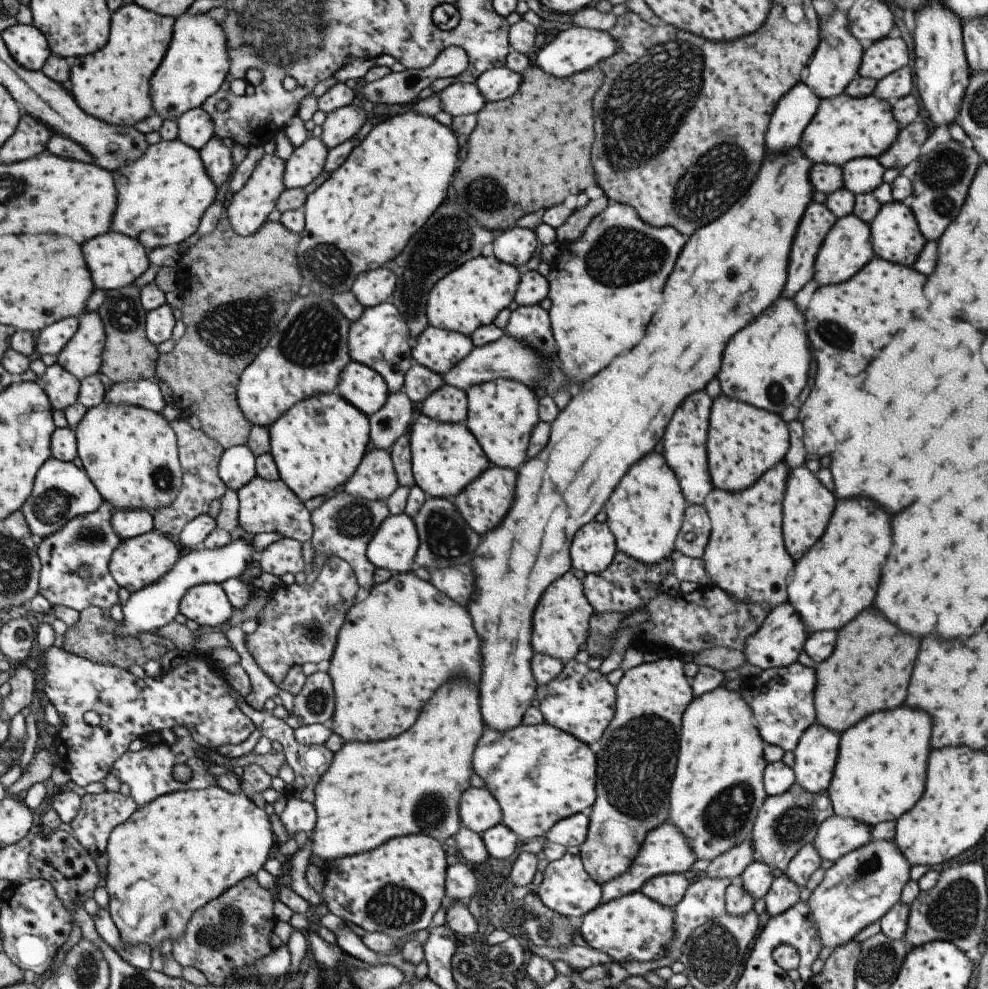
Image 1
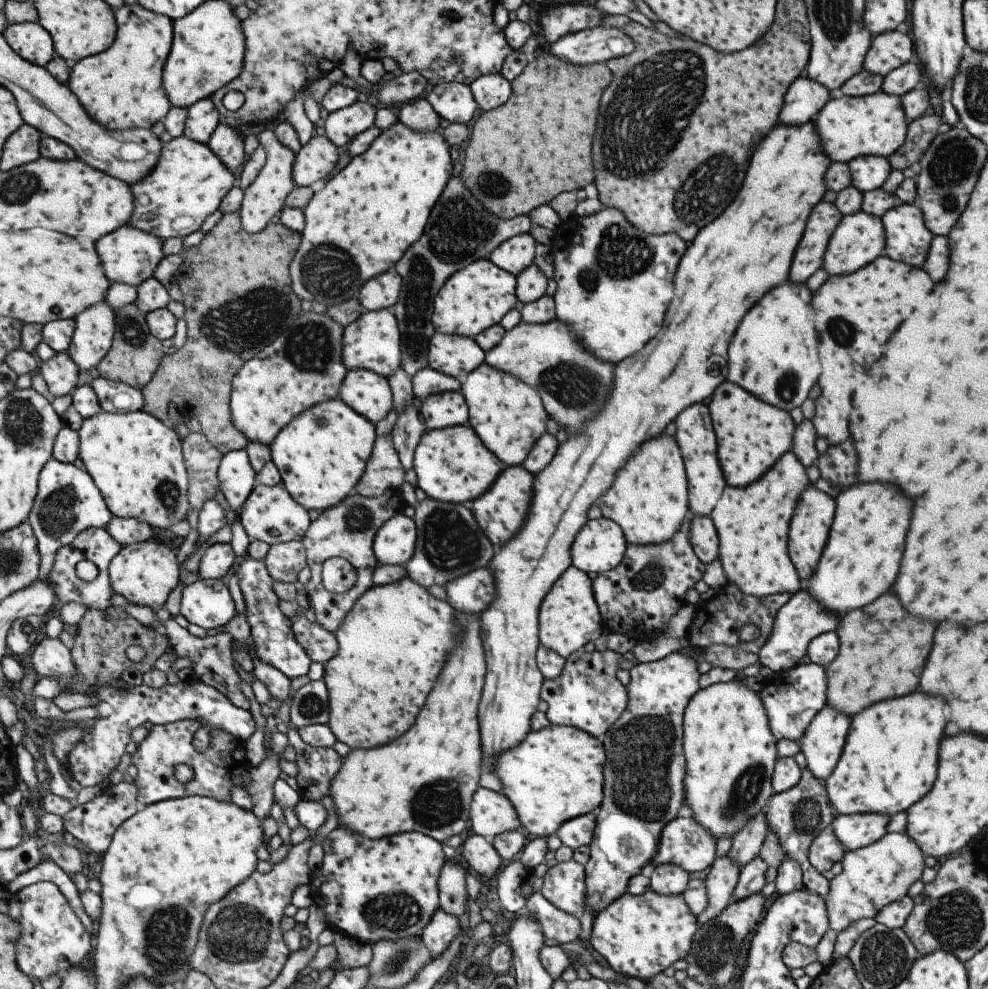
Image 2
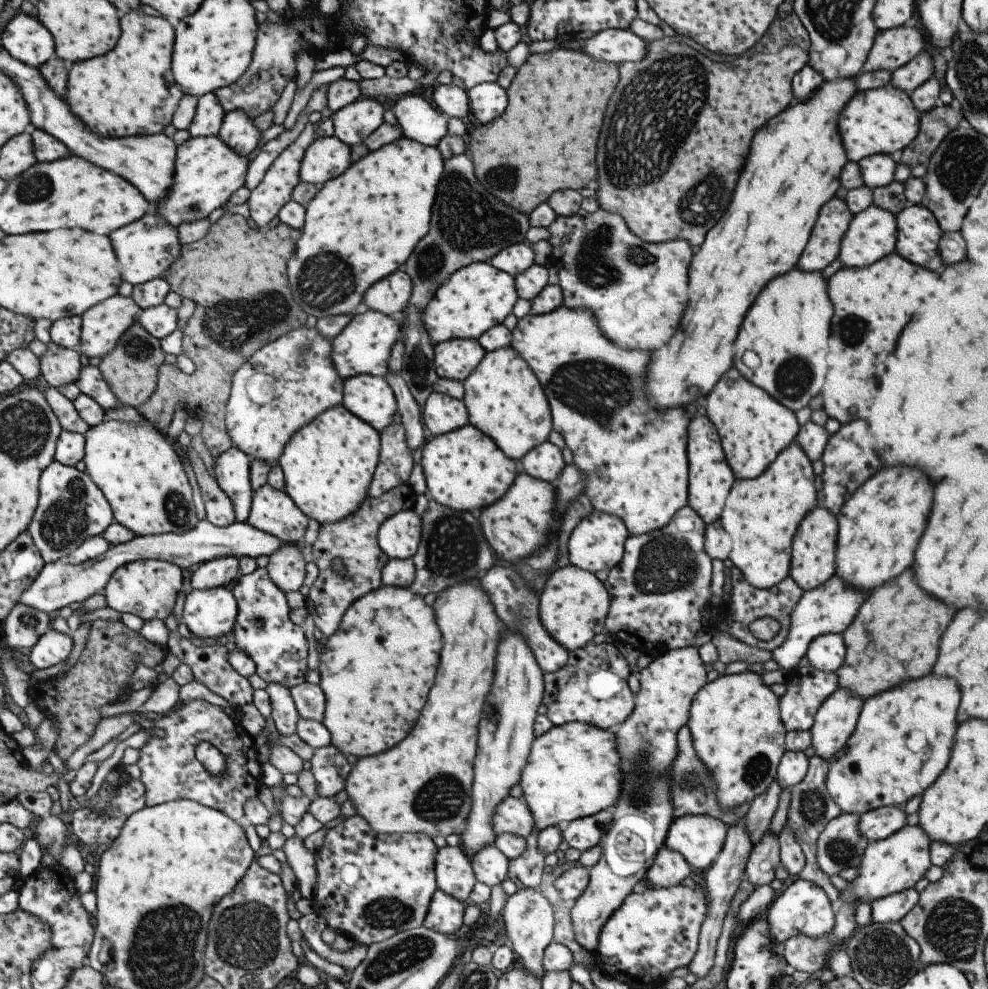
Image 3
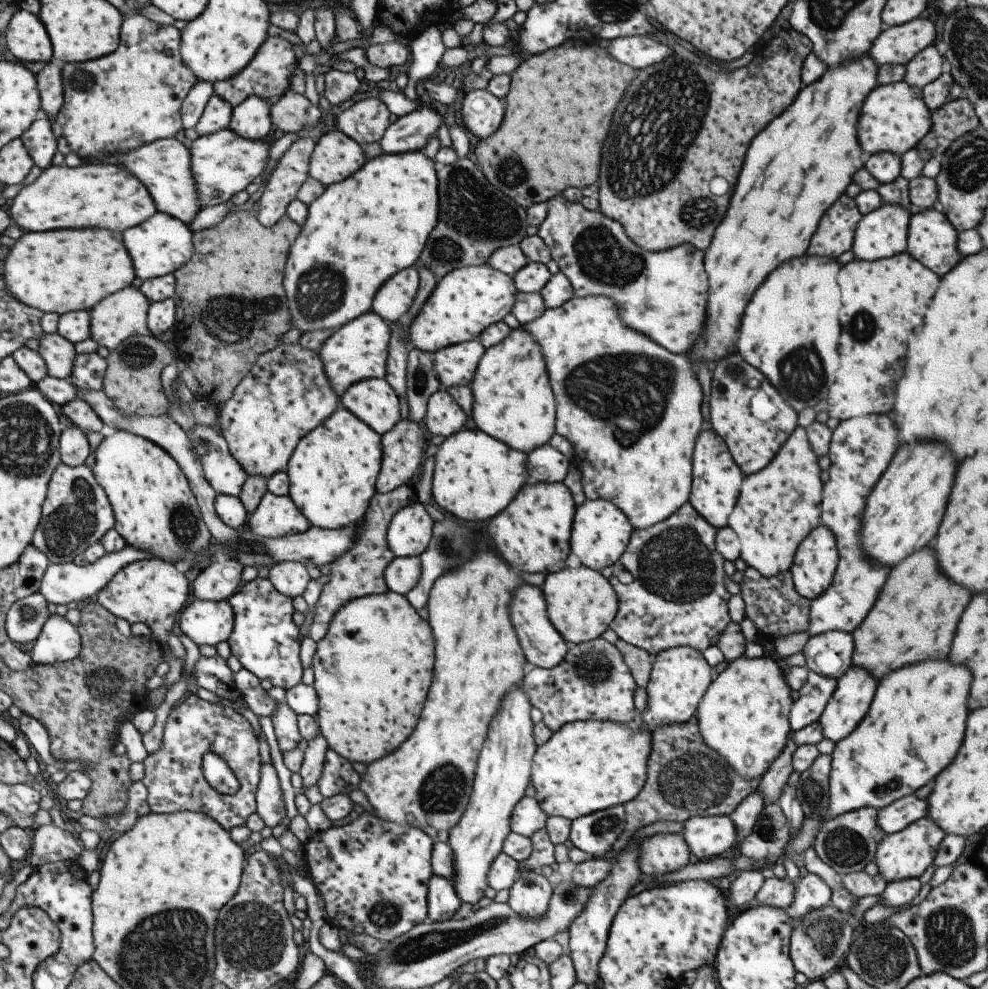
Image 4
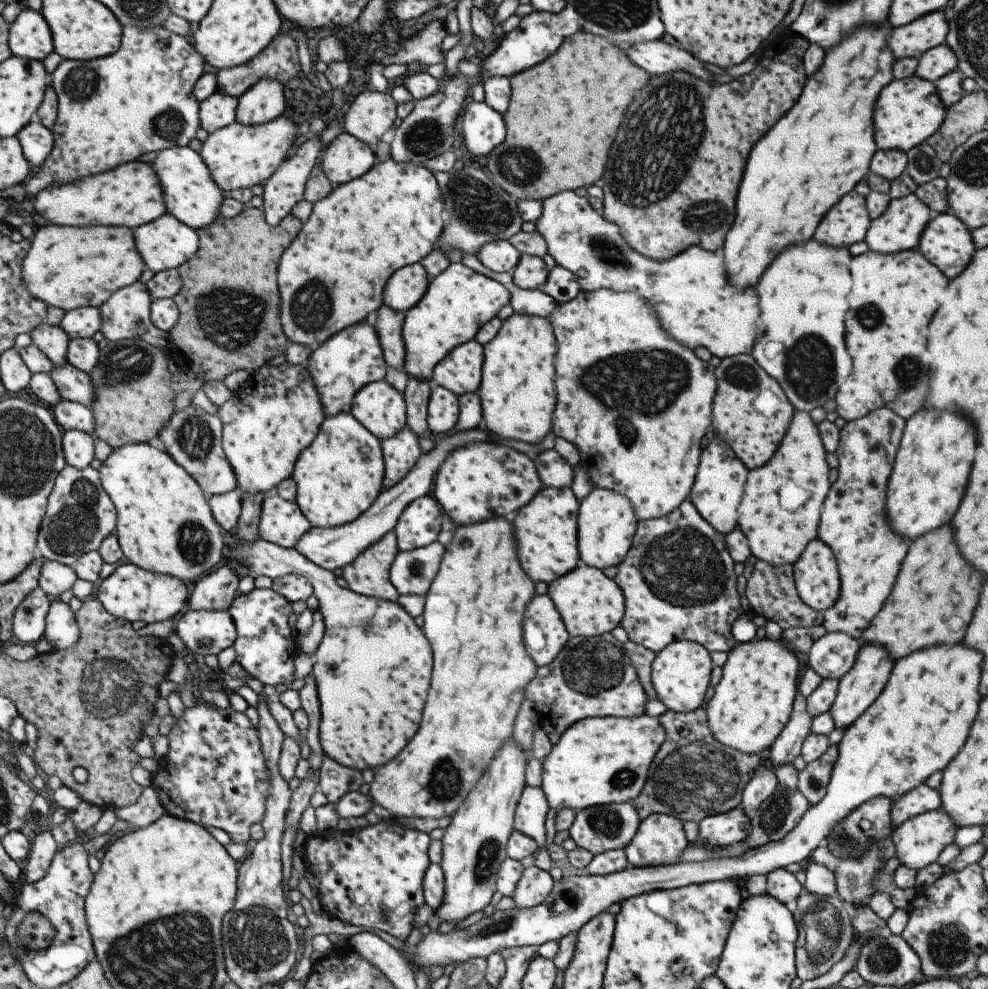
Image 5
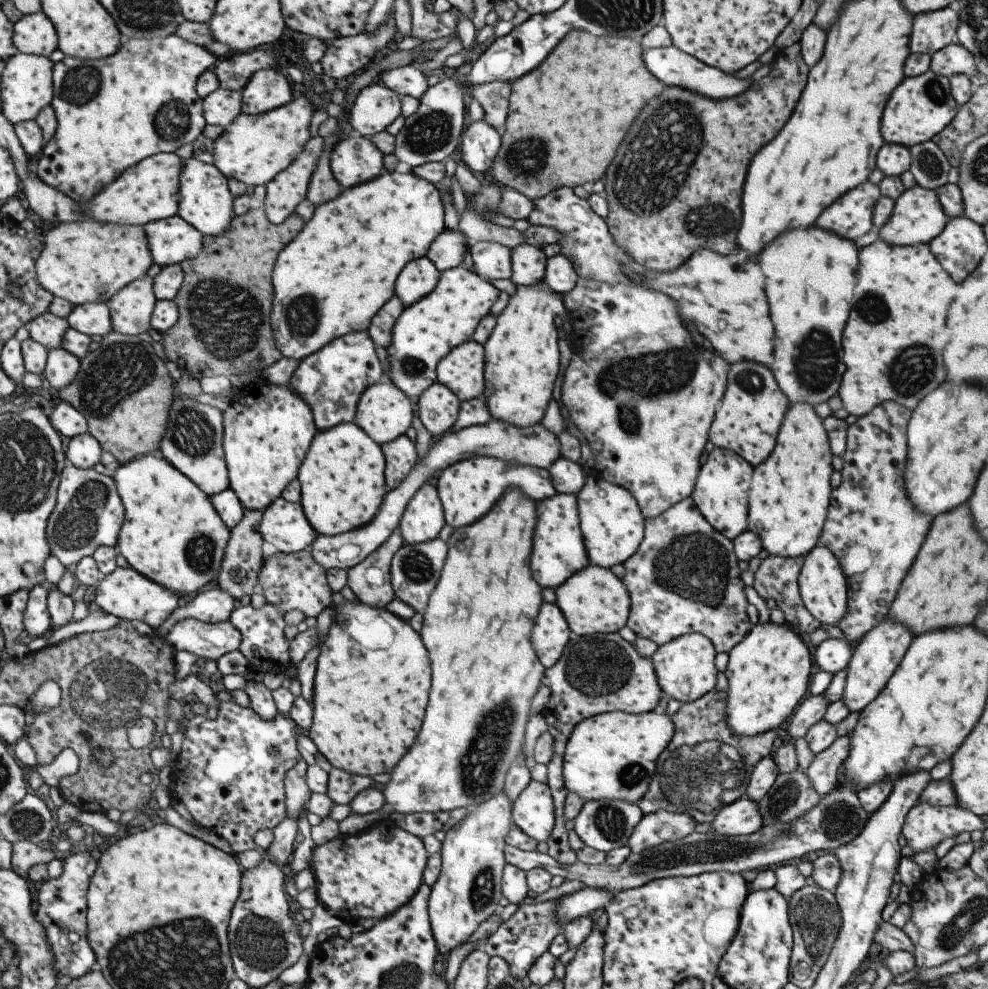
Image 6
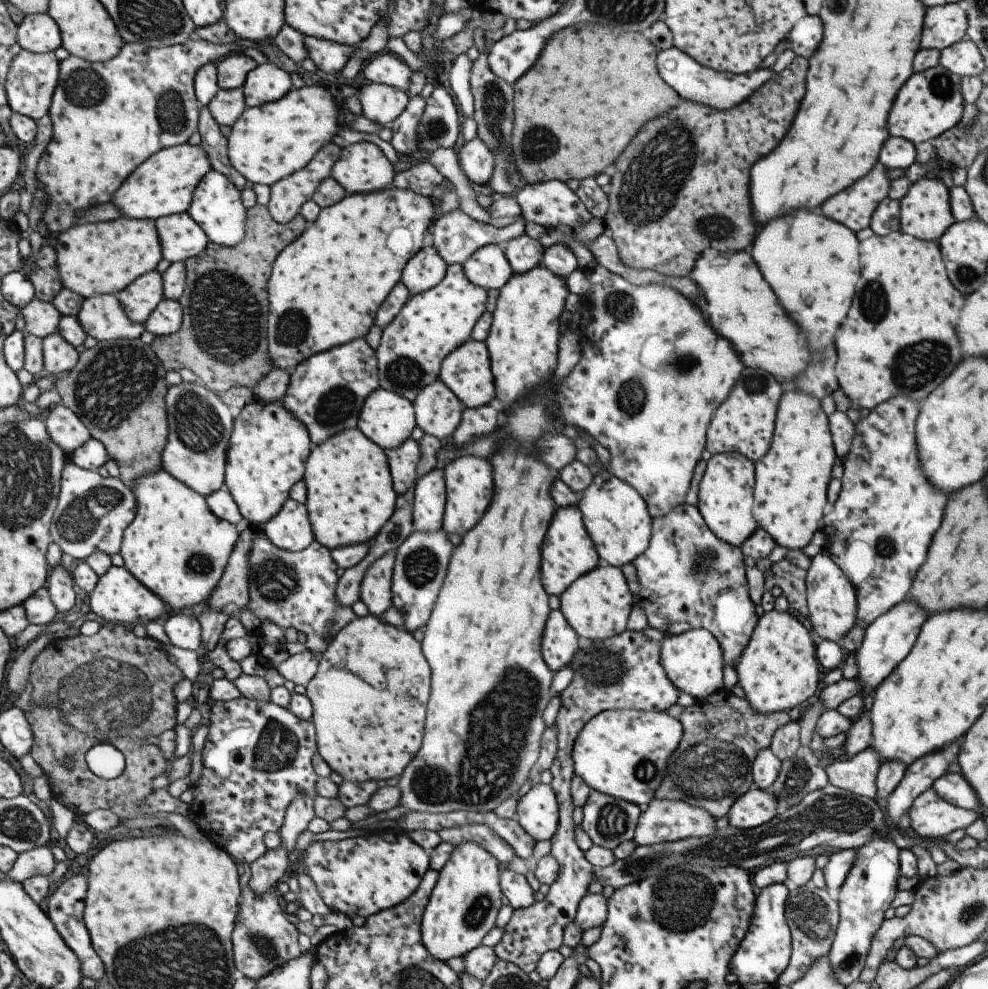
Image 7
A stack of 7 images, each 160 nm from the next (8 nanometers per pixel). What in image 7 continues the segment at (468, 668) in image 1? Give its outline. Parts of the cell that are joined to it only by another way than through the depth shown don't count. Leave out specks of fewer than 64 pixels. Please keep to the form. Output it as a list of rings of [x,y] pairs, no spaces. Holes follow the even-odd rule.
[[[369,615],[363,618],[355,617],[348,622],[339,632],[332,638],[327,648],[318,655],[317,672],[313,678],[307,682],[305,695],[309,699],[312,706],[312,720],[314,731],[316,734],[317,754],[325,761],[329,768],[339,774],[343,781],[350,783],[385,780],[392,783],[402,773],[402,770],[411,762],[411,757],[415,756],[415,752],[421,746],[421,736],[423,736],[423,720],[425,720],[425,704],[427,704],[427,696],[429,696],[429,666],[421,654],[419,642],[413,639],[411,633],[400,628],[381,623],[378,617]]]

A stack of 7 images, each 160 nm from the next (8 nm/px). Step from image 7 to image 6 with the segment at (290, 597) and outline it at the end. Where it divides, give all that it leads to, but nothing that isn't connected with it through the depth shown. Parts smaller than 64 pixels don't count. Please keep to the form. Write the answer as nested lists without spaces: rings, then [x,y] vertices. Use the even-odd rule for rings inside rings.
[[[309,548],[294,553],[276,551],[262,557],[257,583],[265,604],[274,606],[282,615],[289,610],[299,610],[305,618],[316,617],[333,600],[333,593],[326,586],[325,569],[311,556]]]

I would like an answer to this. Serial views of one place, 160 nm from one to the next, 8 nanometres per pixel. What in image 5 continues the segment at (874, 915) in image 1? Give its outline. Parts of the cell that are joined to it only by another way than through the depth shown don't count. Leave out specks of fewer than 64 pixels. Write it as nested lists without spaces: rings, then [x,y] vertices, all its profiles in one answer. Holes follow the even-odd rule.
[[[940,809],[930,810],[916,814],[898,824],[889,840],[895,846],[895,856],[899,859],[900,864],[913,870],[919,870],[931,862],[936,862],[939,852],[954,839],[956,830],[956,824],[946,812]]]

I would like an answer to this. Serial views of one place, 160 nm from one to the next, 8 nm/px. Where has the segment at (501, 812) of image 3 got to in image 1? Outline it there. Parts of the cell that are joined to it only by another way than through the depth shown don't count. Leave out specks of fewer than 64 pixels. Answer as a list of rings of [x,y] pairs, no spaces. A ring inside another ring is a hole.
[[[469,787],[458,802],[460,824],[480,835],[501,824],[501,811],[493,795],[485,788]]]

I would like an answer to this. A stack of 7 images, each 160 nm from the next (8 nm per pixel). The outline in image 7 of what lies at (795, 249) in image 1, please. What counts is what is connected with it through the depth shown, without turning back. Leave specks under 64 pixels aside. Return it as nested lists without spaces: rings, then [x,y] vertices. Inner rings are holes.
[[[879,161],[875,163],[875,166],[871,168],[871,172],[867,172],[867,176],[859,178],[857,182],[850,184],[847,188],[841,190],[827,198],[823,202],[823,206],[819,206],[821,214],[831,218],[831,220],[840,222],[843,226],[850,228],[854,233],[858,230],[867,228],[871,215],[881,200],[883,200],[888,194],[888,186],[890,185],[889,178],[885,175],[886,169]]]

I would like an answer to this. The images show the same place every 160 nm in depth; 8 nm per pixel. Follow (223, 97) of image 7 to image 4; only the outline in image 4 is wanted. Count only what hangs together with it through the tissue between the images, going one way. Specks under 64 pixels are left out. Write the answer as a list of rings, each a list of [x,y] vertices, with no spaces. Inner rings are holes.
[[[215,94],[205,103],[203,112],[194,126],[198,136],[210,135],[218,130],[228,128],[232,106]]]

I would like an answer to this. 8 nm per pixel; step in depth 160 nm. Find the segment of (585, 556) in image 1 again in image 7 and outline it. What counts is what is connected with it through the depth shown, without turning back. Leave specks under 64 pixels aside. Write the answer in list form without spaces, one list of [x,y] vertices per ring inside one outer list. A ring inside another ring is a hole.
[[[603,468],[599,474],[593,476],[591,484],[578,497],[576,506],[580,510],[585,531],[600,558],[600,564],[623,566],[632,562],[647,548],[652,517],[646,509],[645,501],[626,482]]]

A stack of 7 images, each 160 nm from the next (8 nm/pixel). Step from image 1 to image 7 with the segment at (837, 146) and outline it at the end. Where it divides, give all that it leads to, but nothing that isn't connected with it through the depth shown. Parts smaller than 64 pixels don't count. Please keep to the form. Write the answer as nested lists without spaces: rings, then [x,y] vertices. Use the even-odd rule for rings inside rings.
[[[940,64],[923,72],[913,73],[895,95],[889,114],[889,134],[910,140],[914,145],[931,142],[936,136],[958,124],[964,107],[960,91],[960,76]]]

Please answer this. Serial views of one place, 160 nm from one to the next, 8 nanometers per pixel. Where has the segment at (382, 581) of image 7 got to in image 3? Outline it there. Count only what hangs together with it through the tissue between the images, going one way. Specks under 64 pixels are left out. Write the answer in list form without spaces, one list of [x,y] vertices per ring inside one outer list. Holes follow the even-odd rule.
[[[405,483],[389,489],[380,497],[369,497],[349,516],[334,523],[320,525],[317,538],[312,543],[312,562],[318,568],[318,575],[304,598],[304,608],[313,619],[314,627],[326,637],[331,636],[339,626],[343,613],[360,596],[381,586],[380,572],[388,556],[379,548],[376,532],[379,525],[392,514],[401,511],[405,498],[415,495]],[[339,559],[341,574],[331,568],[332,560]]]

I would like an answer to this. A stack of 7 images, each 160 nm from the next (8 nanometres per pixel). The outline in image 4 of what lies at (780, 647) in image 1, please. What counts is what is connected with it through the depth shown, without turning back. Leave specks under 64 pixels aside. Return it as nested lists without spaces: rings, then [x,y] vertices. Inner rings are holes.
[[[868,414],[839,421],[830,434],[828,457],[829,479],[823,483],[819,503],[819,522],[828,528],[835,539],[839,558],[831,584],[809,603],[809,636],[827,631],[851,634],[861,624],[887,580],[887,565],[873,564],[860,547],[860,517],[868,494],[887,468],[897,448],[895,424],[885,414]]]

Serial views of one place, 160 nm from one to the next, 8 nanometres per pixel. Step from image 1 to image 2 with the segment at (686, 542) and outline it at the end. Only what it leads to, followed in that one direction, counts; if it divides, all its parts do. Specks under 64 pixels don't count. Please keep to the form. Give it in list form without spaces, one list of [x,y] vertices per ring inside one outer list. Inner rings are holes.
[[[708,516],[691,517],[688,537],[695,556],[704,565],[718,558],[718,536]]]

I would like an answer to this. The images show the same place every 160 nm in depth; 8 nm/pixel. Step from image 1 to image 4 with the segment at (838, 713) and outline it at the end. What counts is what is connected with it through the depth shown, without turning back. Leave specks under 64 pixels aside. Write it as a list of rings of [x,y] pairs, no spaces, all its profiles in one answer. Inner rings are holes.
[[[921,548],[919,552],[913,552],[911,556],[903,558],[901,564],[895,564],[895,568],[891,568],[891,572],[888,574],[887,582],[883,584],[883,590],[875,599],[875,604],[869,609],[861,624],[851,633],[854,644],[852,665],[869,671],[878,682],[895,668],[901,668],[901,666],[913,664],[913,662],[921,662],[927,658],[945,658],[949,652],[949,642],[953,638],[959,616],[971,598],[971,592],[967,592],[967,588],[959,588],[957,584],[951,584],[937,570],[935,564],[937,564],[937,560],[935,560],[931,548]]]

